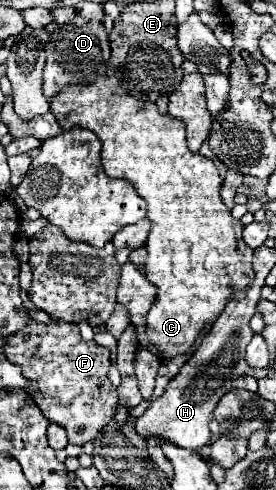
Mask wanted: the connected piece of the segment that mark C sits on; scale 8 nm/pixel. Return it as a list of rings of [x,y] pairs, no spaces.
[[[101,77],[87,85],[63,87],[49,101],[51,113],[55,115],[63,131],[71,127],[83,127],[93,131],[101,141],[101,163],[109,177],[129,179],[137,193],[147,201],[147,219],[151,221],[147,239],[147,259],[145,271],[147,279],[157,285],[157,301],[147,315],[147,335],[153,345],[163,351],[163,359],[187,353],[203,323],[215,321],[231,297],[245,291],[255,277],[251,267],[253,249],[245,245],[241,231],[243,223],[233,219],[225,203],[221,201],[221,175],[215,163],[199,153],[191,153],[185,141],[185,123],[181,119],[161,115],[157,105],[151,101],[141,101],[129,95],[115,77]]]

